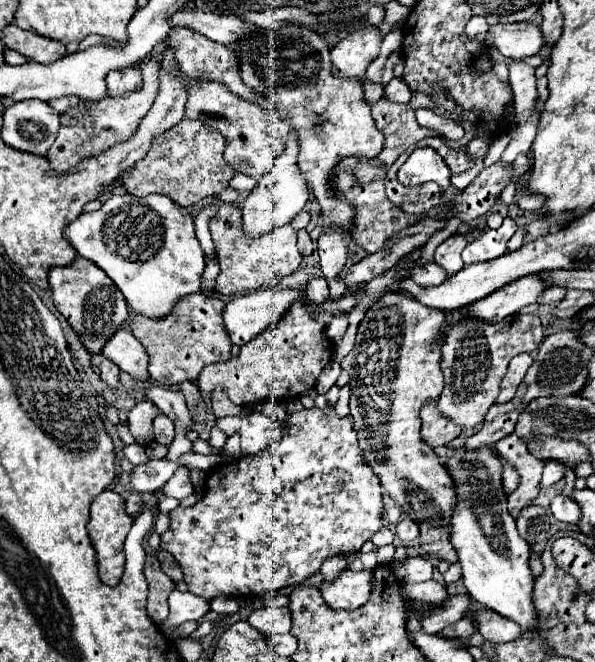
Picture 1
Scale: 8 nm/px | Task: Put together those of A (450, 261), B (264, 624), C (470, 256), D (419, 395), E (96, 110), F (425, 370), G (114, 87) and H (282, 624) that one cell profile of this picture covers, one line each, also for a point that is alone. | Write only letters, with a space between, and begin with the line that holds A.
A
B H
C
D F
E
G

